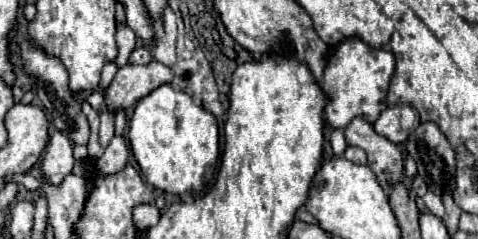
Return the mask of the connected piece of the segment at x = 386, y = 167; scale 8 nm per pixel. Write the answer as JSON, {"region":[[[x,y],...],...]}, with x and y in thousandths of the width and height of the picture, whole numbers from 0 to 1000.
{"region":[[[741,494],[720,536],[720,569],[732,611],[749,611],[770,644],[770,695],[791,736],[799,787],[812,795],[841,745],[845,661],[837,619],[795,569],[774,510],[766,510],[762,494]]]}

